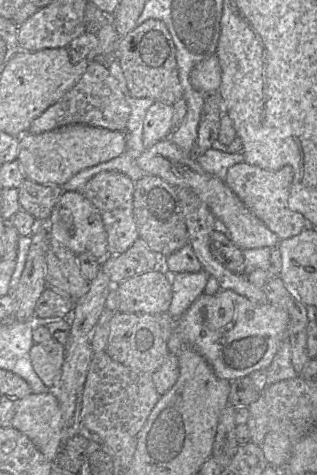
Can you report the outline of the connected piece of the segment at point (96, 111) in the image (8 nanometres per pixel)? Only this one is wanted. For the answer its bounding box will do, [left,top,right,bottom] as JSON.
[27,61,131,134]

